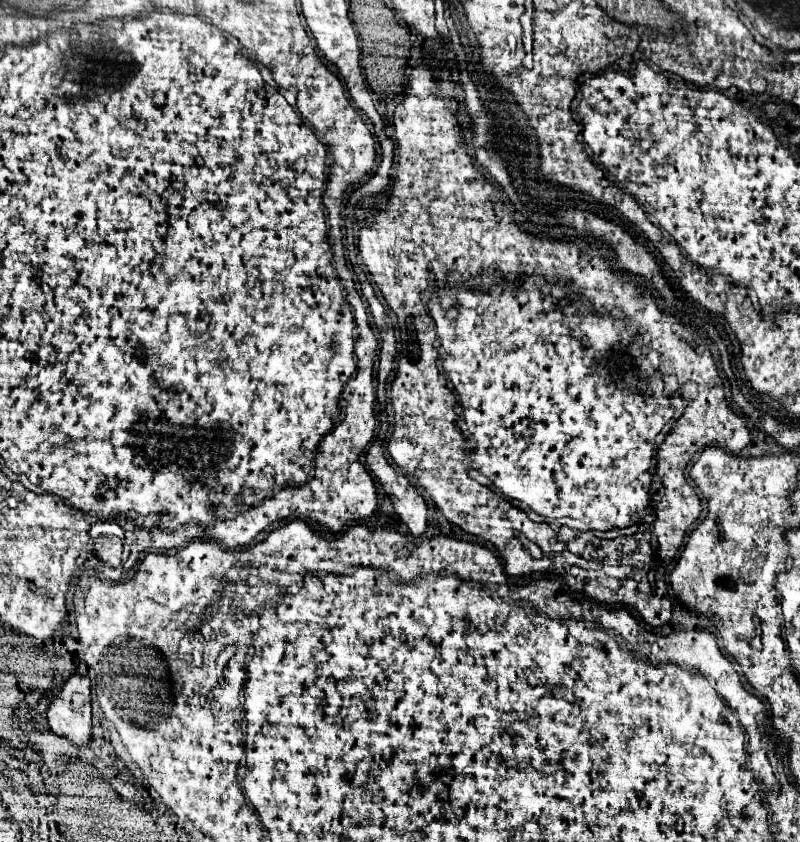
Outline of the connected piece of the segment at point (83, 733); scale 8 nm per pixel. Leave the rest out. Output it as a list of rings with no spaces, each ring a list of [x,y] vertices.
[[[72,676],[54,696],[48,708],[48,724],[56,736],[66,738],[78,748],[92,740],[92,708],[90,708],[90,680],[86,676]]]

